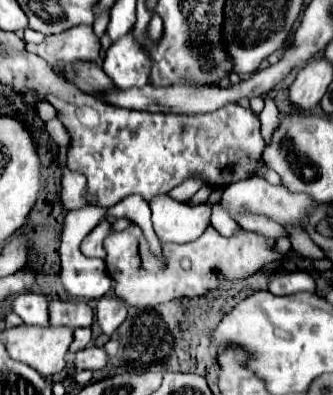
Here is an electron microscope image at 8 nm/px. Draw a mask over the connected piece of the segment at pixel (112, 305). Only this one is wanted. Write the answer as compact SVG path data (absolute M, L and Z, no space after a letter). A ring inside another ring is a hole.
M103 295L95 303L95 317L105 335L111 335L127 317L127 303L117 295Z

